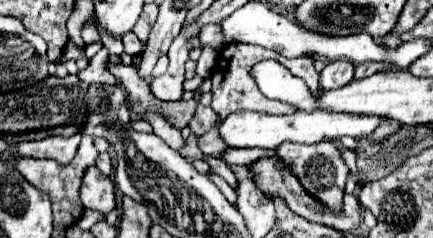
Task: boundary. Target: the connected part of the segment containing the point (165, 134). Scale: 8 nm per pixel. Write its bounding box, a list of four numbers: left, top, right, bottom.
[142,112,184,150]

